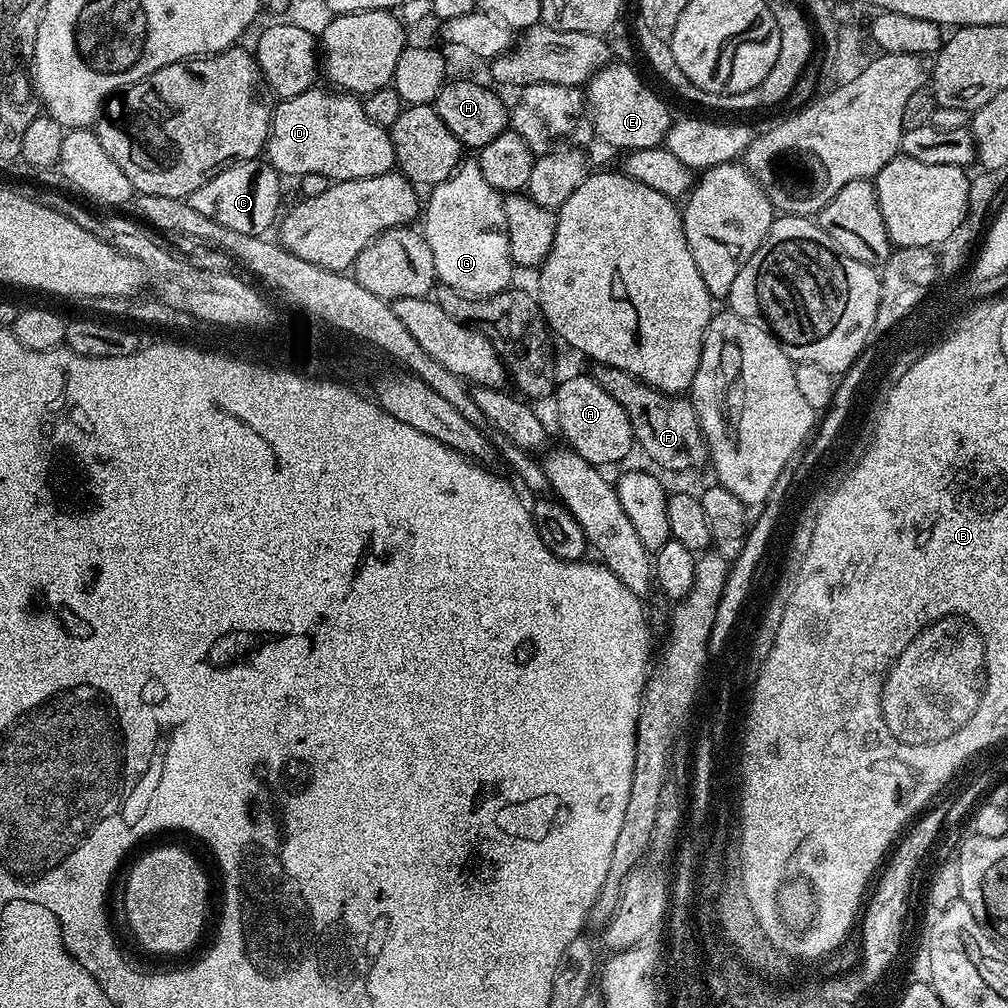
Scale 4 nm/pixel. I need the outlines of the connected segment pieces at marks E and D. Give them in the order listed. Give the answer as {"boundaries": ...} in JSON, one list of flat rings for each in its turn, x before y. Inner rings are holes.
{"boundaries":[[[609,62,586,85,586,99,595,135,612,148,628,152,643,148,659,148,667,141,674,116,668,113,668,104,628,64]],[[313,86,289,100,280,100,272,110,272,128,268,132,266,160,281,177,299,178,306,174,322,174,329,182,374,178,396,168,396,155,389,129,378,126,366,114,363,103,343,90,323,92]]]}

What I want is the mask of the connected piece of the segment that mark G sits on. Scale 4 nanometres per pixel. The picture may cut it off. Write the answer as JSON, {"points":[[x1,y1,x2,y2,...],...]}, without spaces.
{"points":[[465,159,450,178,440,184,431,185,429,192,432,193,426,196,426,203,422,208,422,231,434,258,437,281,443,287,452,288,473,298,493,296,506,291,513,283,514,265,510,254,504,196,494,186,490,186,490,182,486,182,486,174,482,174,479,159]]}

